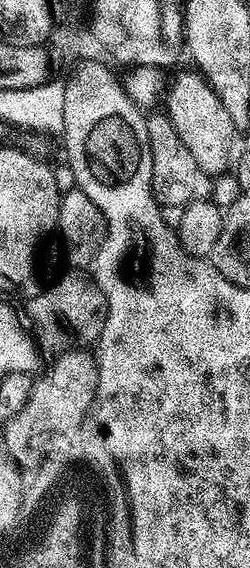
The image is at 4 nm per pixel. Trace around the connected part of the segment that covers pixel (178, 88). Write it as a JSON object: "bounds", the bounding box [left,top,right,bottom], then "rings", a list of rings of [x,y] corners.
{"bounds":[166,70,234,173],"rings":[[[195,70],[180,71],[166,87],[166,99],[168,95],[168,107],[166,114],[178,129],[178,137],[190,149],[194,161],[198,161],[200,170],[205,173],[220,173],[225,170],[228,163],[228,150],[232,147],[232,134],[234,128],[230,121],[230,113],[226,113],[226,105],[218,101],[214,89],[207,83],[203,75]]]}

